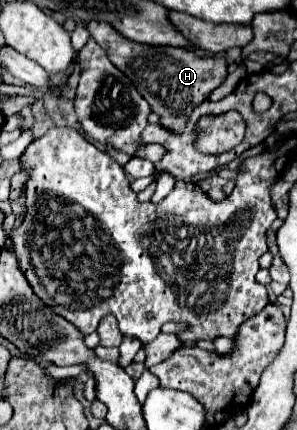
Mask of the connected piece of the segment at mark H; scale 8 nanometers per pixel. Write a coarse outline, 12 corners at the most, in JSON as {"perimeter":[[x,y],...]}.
{"perimeter":[[88,23],[148,101],[182,133],[228,75],[222,57],[150,47]]}

